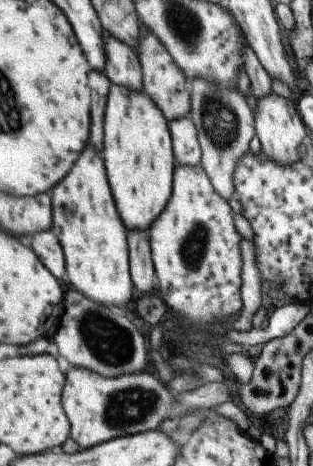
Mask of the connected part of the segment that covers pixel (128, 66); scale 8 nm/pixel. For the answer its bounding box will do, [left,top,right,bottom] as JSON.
[105,30,143,90]

